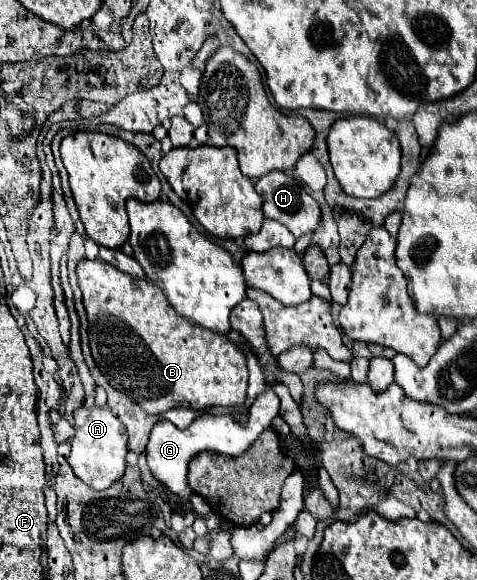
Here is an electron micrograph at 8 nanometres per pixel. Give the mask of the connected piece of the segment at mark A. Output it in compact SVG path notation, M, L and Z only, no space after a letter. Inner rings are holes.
M93 406L73 412L75 416L75 436L71 442L71 454L69 464L75 472L75 476L85 482L93 490L105 490L113 482L117 482L125 472L125 454L127 454L127 432L123 430L123 424L119 418L111 412L109 406Z

